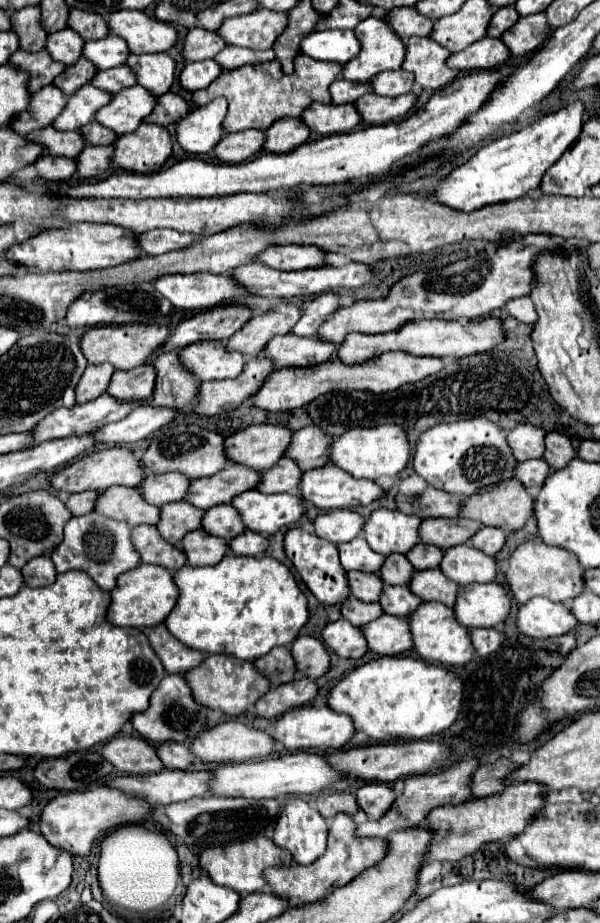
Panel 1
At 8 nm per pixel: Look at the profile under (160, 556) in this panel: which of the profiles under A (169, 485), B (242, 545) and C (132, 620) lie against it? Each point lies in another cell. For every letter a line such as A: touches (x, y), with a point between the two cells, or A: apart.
A: apart
B: apart
C: touches (157, 565)

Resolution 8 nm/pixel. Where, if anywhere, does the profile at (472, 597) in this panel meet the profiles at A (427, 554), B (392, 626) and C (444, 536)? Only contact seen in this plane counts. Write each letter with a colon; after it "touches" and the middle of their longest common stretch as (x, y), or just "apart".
A: apart
B: apart
C: apart

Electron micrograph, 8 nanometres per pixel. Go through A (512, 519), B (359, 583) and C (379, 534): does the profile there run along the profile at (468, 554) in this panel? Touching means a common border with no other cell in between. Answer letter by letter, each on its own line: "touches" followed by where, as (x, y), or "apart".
A: apart
B: apart
C: apart

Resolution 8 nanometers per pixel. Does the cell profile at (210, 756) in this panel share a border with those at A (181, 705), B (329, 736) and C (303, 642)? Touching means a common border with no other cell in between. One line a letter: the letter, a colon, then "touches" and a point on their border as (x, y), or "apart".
A: touches (196, 736)
B: touches (272, 738)
C: apart

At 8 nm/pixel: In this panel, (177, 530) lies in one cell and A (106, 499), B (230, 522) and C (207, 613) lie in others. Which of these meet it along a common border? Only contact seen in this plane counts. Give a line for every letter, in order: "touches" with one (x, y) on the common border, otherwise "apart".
A: touches (159, 515)
B: touches (200, 519)
C: apart

